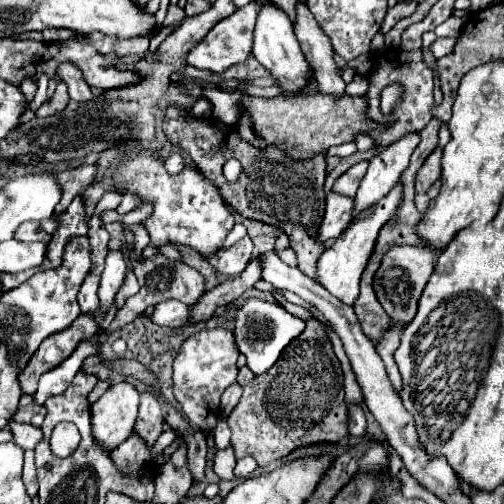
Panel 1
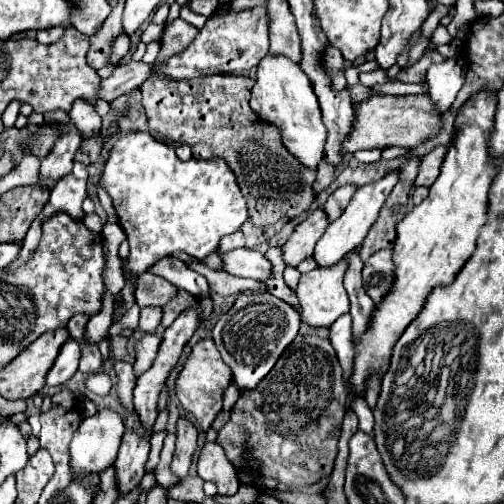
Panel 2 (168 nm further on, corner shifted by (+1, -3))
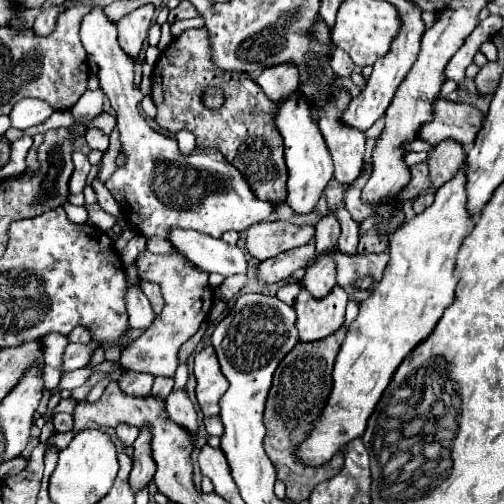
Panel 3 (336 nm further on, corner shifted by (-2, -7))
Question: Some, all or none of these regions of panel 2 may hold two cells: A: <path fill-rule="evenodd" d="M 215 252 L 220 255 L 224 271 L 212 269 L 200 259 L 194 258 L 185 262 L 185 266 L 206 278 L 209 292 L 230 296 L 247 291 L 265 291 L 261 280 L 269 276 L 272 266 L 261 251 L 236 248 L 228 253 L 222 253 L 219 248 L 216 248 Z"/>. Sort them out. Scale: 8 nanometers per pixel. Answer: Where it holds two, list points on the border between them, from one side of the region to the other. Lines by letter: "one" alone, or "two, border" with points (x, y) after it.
A: two, border (224, 271), (236, 276), (260, 281)

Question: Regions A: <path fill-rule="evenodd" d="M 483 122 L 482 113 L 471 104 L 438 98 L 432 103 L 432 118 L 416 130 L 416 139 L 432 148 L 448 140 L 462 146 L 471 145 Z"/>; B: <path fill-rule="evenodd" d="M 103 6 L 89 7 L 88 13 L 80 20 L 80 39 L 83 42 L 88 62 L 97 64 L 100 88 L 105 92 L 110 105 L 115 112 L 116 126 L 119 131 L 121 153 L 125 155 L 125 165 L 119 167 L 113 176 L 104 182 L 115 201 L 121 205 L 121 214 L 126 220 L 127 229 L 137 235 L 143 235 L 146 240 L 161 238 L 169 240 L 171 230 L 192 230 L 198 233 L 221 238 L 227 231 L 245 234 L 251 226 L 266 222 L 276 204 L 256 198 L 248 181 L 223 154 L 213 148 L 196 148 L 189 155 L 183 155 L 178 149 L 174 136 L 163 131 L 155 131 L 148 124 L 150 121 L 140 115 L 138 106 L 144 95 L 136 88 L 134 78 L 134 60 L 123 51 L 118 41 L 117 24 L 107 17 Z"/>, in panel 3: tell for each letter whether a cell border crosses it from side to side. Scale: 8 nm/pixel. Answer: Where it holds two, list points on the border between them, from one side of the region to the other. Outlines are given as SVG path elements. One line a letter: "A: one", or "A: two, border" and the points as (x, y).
A: one
B: one

